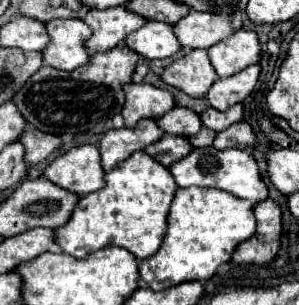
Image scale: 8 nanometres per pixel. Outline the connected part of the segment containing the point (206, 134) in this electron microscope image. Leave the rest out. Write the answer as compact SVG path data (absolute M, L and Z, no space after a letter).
M203 127L199 133L187 137L187 141L189 141L193 147L207 147L207 145L213 143L213 139L215 139L215 131L209 131L207 127Z

